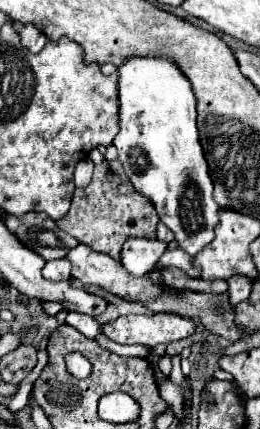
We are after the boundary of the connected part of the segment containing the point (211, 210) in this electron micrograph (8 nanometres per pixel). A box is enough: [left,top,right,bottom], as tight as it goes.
[114,58,220,256]

